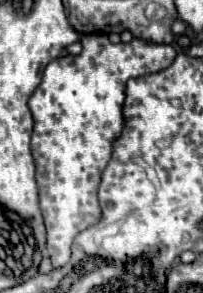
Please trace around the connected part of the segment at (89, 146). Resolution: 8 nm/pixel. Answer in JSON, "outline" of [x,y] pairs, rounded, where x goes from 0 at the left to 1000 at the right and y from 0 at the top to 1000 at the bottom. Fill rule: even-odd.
{"outline":[[[429,116],[399,130],[399,150],[399,184],[330,184],[232,218],[212,273],[143,341],[172,410],[153,519],[182,560],[192,683],[261,915],[320,908],[360,812],[498,751],[478,648],[498,587],[547,539],[547,491],[606,437],[596,362],[626,273],[783,246],[872,191],[852,157],[754,150],[704,130],[557,150],[517,116]]]}

